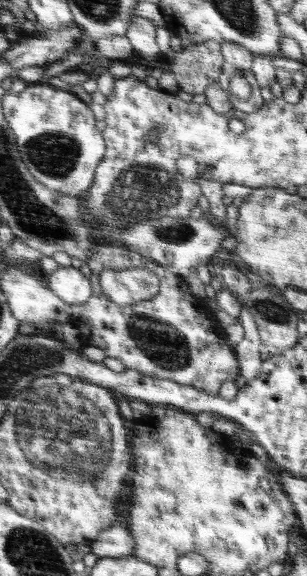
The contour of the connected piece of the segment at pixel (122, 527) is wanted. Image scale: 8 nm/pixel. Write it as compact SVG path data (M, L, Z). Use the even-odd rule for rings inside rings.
M128 520L115 523L100 532L99 538L88 544L91 552L100 557L132 557L135 540L129 532Z

